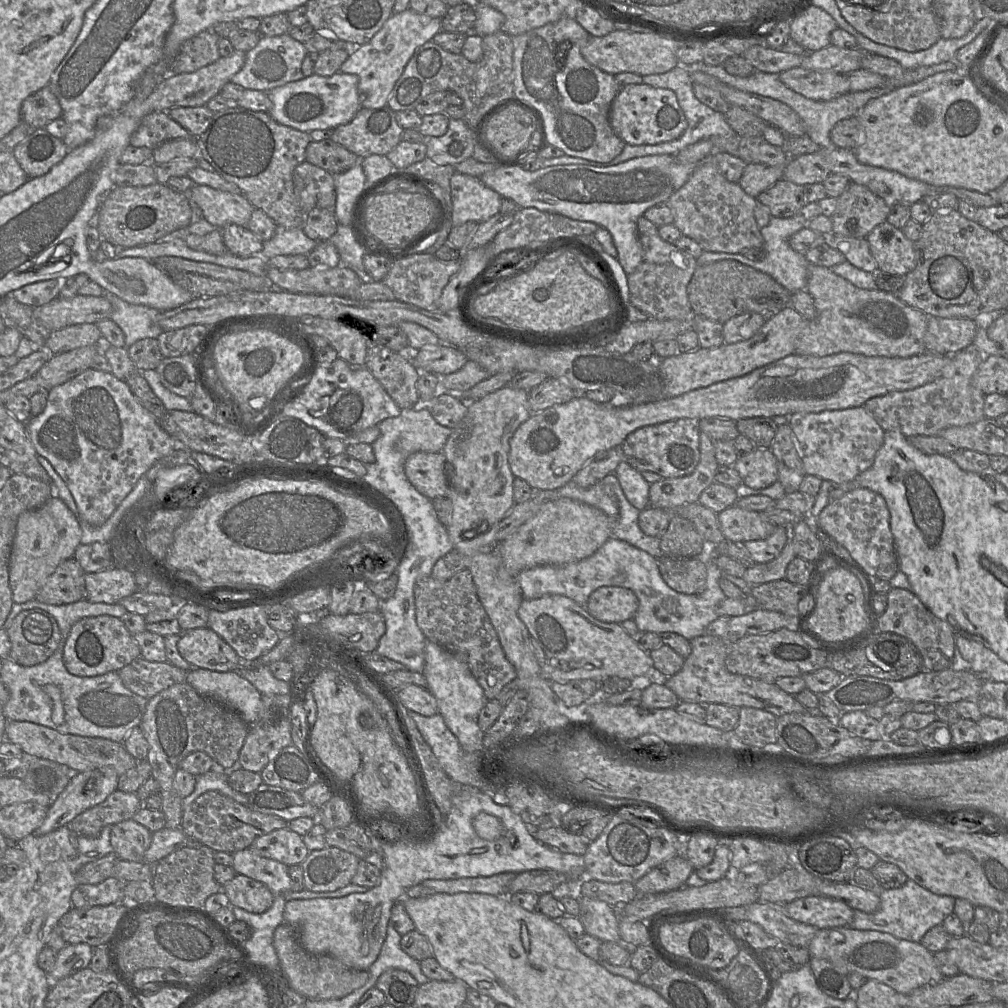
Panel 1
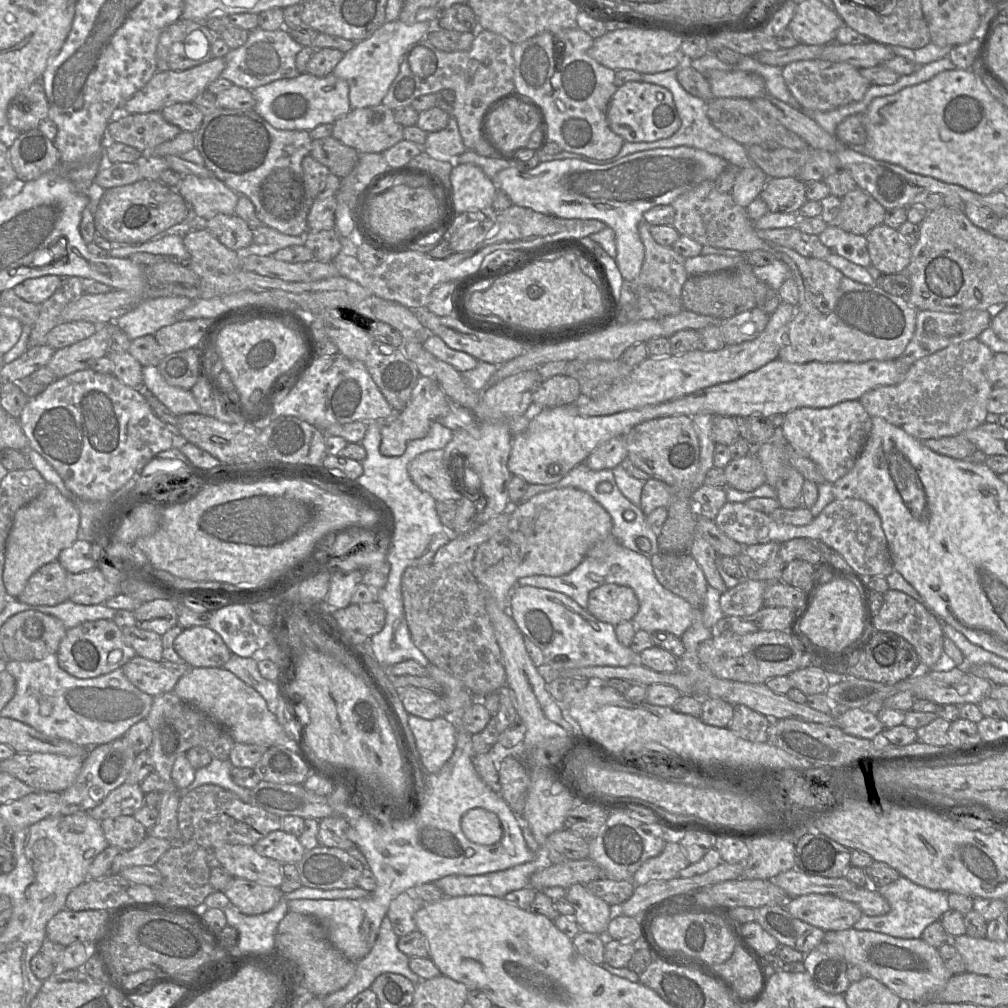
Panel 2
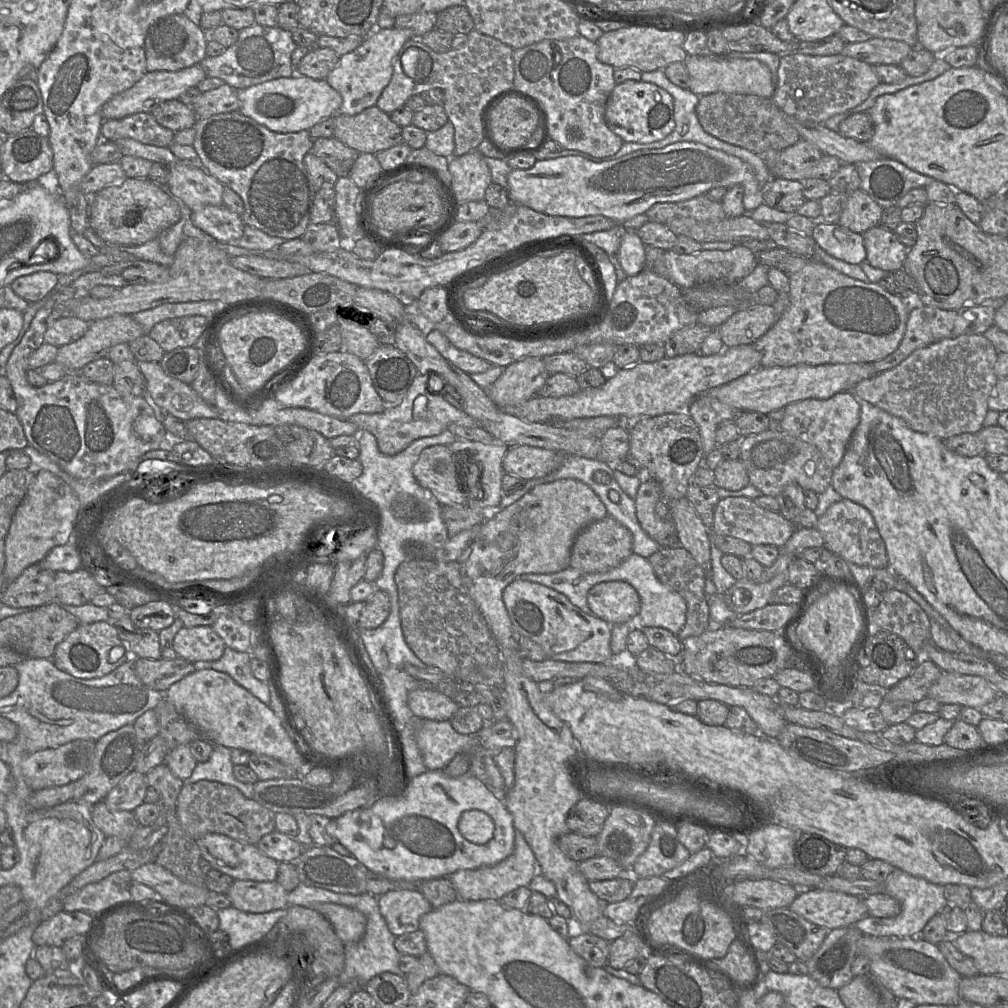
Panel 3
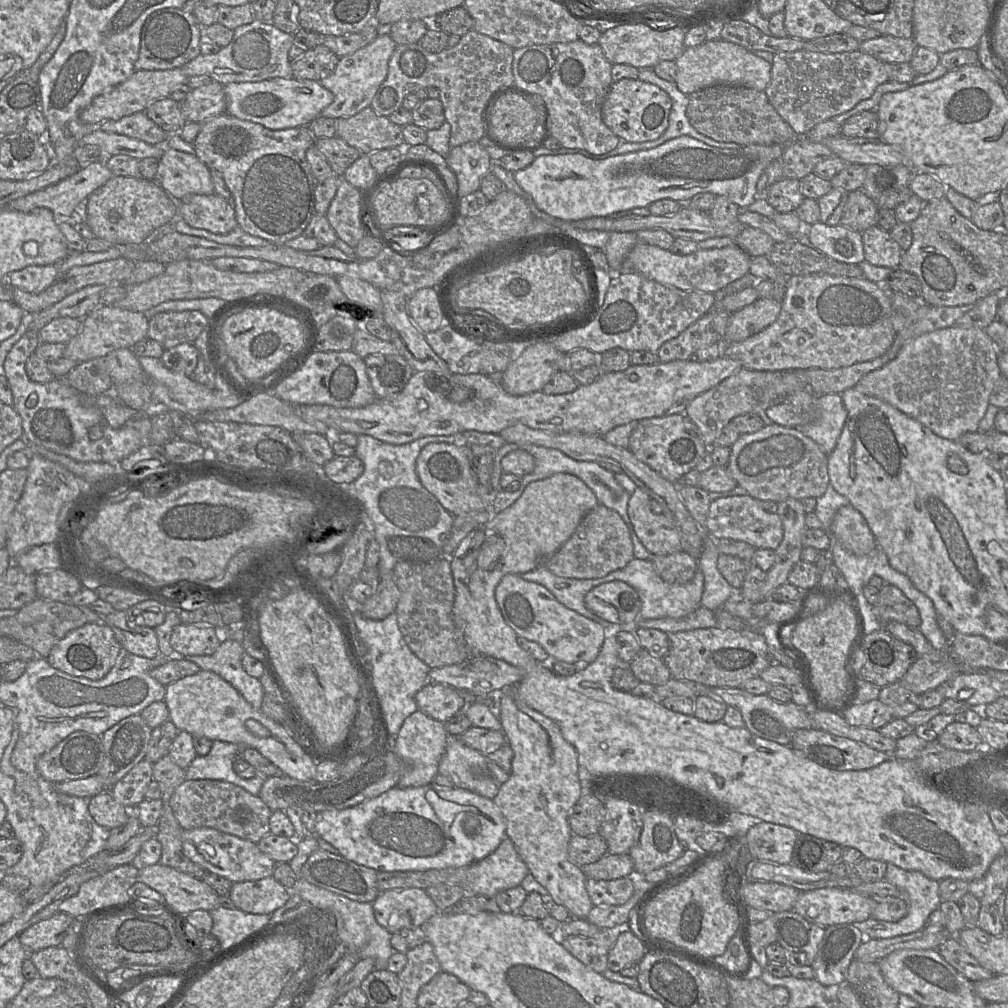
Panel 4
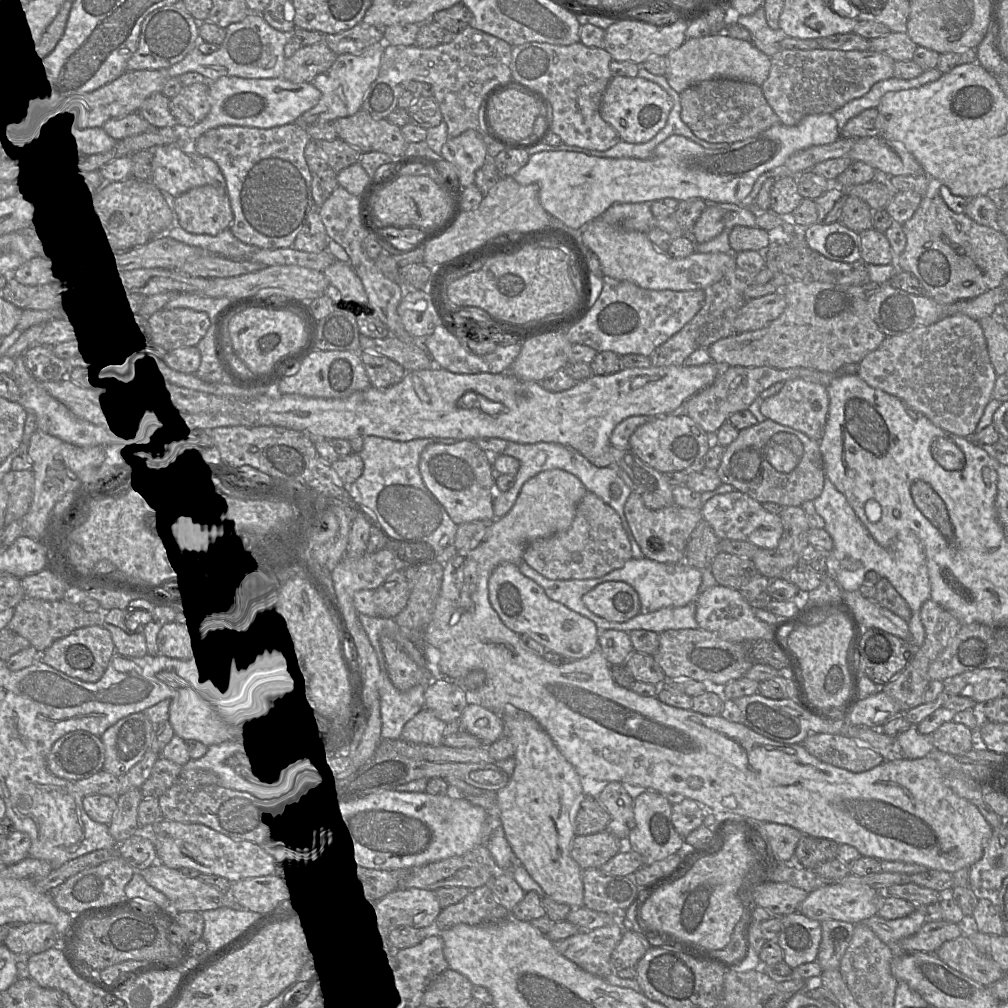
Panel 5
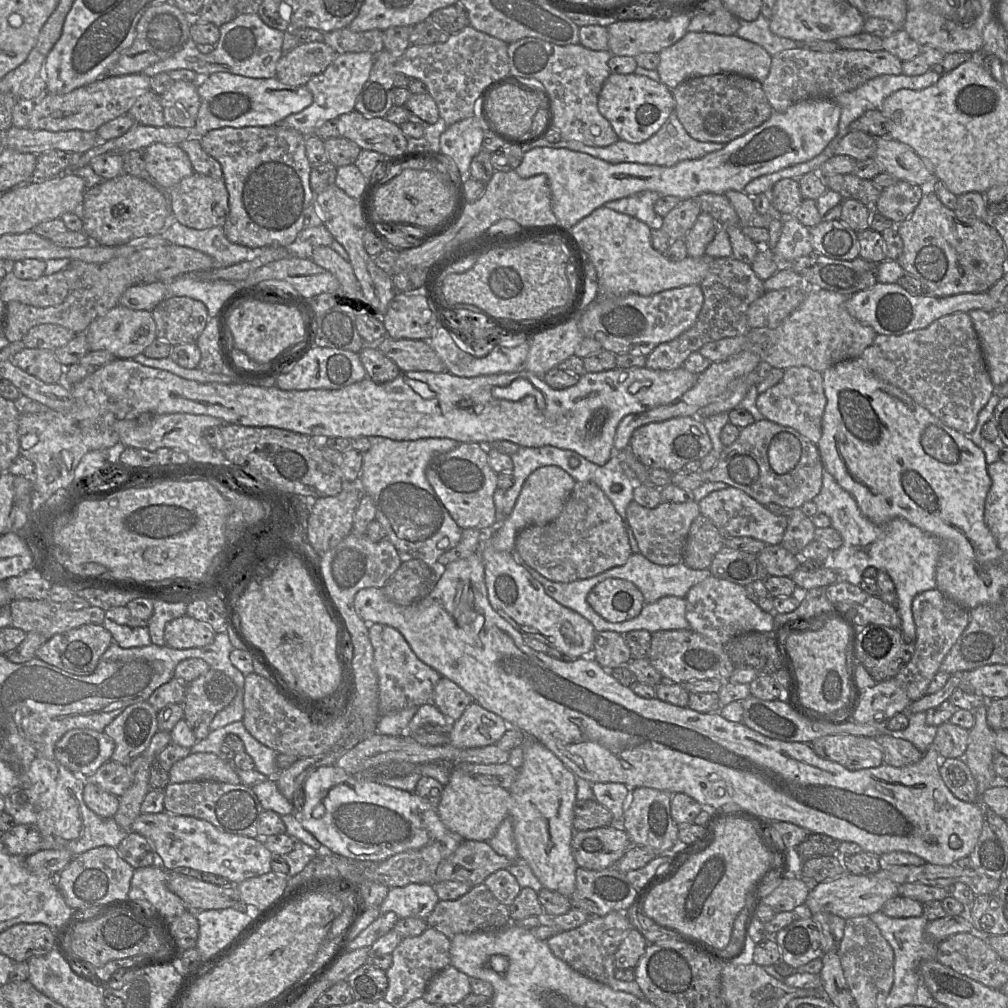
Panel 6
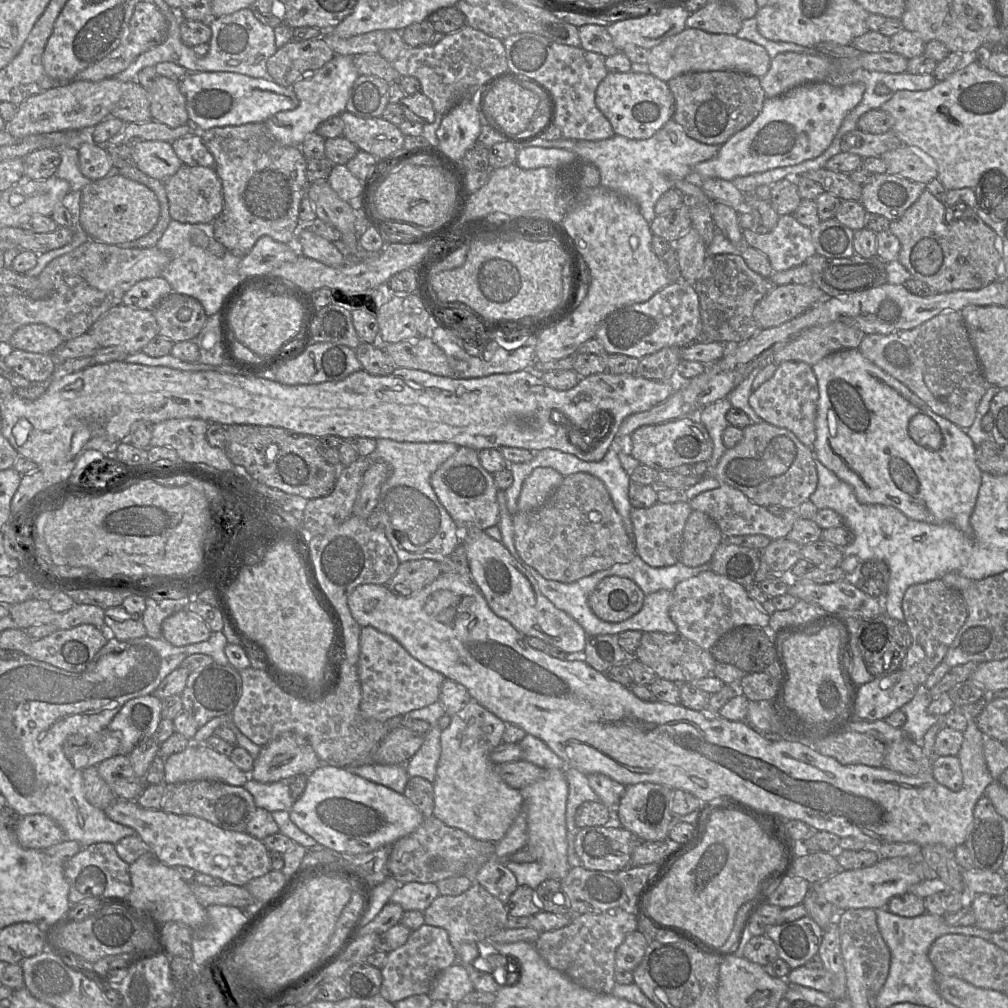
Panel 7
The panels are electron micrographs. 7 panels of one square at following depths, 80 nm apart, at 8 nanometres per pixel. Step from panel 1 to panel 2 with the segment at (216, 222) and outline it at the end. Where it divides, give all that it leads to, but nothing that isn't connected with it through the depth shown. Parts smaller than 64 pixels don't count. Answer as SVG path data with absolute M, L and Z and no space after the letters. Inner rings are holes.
M182 175L177 188L174 188L195 211L200 220L208 220L217 214L235 214L238 194L215 176L199 177L196 175Z

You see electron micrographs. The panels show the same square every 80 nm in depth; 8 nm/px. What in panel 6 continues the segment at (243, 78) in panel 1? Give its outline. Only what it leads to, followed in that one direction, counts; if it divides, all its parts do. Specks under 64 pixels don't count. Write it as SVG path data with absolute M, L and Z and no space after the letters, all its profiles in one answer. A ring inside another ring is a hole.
M253 10L239 14L233 20L221 25L219 31L219 40L211 53L202 54L197 49L197 44L192 39L189 39L180 51L145 68L142 73L151 77L159 73L168 73L172 70L188 69L199 76L208 76L217 72L228 72L250 78L269 79L276 76L276 65L283 55L283 31L266 25L257 12Z

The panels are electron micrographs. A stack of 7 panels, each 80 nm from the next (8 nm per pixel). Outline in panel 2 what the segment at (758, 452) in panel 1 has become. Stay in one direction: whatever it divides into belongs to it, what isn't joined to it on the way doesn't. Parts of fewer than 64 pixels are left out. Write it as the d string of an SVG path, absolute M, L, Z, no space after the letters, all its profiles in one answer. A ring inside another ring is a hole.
M752 452L742 458L732 459L724 468L724 473L727 486L739 491L753 491L765 484L766 481L764 469L759 459Z

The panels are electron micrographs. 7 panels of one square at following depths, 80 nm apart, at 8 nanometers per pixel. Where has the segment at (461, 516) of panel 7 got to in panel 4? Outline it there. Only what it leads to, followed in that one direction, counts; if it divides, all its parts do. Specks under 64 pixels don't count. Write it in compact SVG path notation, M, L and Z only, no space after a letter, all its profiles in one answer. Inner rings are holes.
M429 443L416 460L416 471L422 485L453 516L485 509L485 501L478 493L479 481L469 445Z

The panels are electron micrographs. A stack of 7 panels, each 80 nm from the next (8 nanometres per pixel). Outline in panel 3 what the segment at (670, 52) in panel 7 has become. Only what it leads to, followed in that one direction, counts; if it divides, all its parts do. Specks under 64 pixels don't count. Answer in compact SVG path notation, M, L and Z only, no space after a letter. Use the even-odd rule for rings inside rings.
M711 53L689 55L684 60L693 93L705 95L715 92L749 94L771 98L775 85L769 67L759 60L719 57Z

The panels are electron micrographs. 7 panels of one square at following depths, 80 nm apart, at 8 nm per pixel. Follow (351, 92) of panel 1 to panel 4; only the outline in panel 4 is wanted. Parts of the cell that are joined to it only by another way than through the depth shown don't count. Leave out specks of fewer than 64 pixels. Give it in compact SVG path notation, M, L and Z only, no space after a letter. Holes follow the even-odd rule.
M271 78L257 82L232 82L224 86L226 113L271 130L307 126L334 100L331 91L316 80Z

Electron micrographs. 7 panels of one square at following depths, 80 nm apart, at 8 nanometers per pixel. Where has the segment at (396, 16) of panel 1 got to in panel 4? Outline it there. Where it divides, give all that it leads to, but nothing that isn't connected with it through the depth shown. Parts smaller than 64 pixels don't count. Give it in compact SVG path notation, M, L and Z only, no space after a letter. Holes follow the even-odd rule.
M378 35L370 44L350 55L340 57L334 71L319 81L334 95L333 102L323 109L321 116L352 117L370 107L373 97L387 76L388 62L397 45L390 35Z

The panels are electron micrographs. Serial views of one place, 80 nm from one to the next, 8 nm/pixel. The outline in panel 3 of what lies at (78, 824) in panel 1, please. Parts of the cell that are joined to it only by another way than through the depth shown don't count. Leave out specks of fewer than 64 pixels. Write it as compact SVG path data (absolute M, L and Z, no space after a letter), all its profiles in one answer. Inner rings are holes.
M133 770L105 797L107 807L113 811L134 811L144 802L148 785L146 775Z

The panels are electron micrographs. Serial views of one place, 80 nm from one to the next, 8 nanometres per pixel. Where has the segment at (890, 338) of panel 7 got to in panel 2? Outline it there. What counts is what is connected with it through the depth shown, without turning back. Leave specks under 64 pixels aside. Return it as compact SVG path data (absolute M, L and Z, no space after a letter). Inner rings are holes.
M978 338L949 345L915 361L900 383L877 386L864 393L859 398L859 402L871 417L881 417L920 441L961 434L985 422L988 414L987 401L993 390L986 377L986 367L993 356L991 349Z

